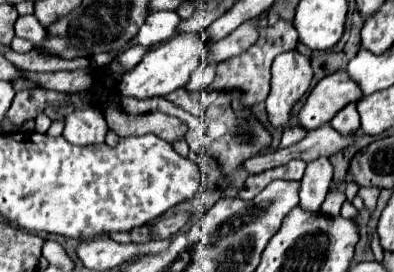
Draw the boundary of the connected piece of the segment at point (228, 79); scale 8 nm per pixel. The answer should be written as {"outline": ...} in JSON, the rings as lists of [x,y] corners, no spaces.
{"outline":[[[280,19],[276,25],[268,27],[268,29],[260,29],[260,37],[258,41],[248,49],[244,51],[242,55],[238,57],[232,57],[228,61],[224,61],[220,67],[218,67],[218,73],[216,73],[216,79],[212,81],[208,89],[240,89],[244,93],[244,105],[246,107],[254,107],[256,103],[264,101],[268,97],[268,91],[270,91],[270,65],[274,61],[276,55],[284,53],[284,51],[292,51],[292,47],[296,49],[296,43],[298,43],[298,35],[296,35],[296,29],[290,21],[284,21]]]}

